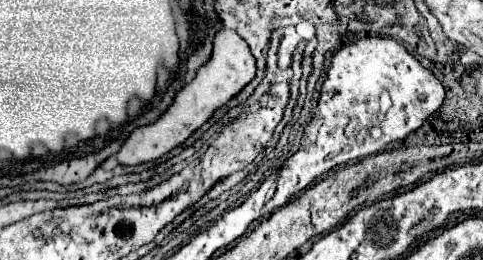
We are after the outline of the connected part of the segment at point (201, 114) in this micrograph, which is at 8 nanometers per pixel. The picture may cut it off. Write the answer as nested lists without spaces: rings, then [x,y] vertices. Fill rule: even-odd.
[[[222,29],[214,37],[212,59],[202,65],[192,83],[180,89],[174,97],[174,103],[160,115],[152,125],[138,127],[124,141],[122,149],[114,155],[120,165],[142,165],[148,161],[156,161],[174,147],[182,145],[198,127],[210,121],[210,117],[224,107],[232,97],[236,97],[256,75],[256,59],[248,47],[248,43],[230,29]]]

